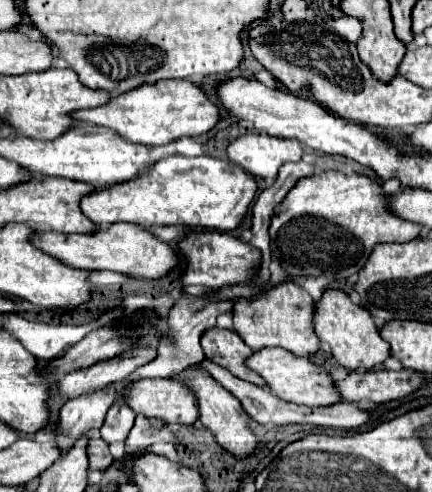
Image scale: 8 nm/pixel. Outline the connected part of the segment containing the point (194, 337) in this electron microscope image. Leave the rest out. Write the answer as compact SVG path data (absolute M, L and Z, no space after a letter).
M183 293L175 305L171 307L169 311L169 317L167 317L167 329L163 331L163 337L159 339L159 355L149 363L149 365L143 365L139 367L137 371L133 371L129 377L125 377L123 385L129 385L129 383L135 383L139 379L147 379L147 377L163 377L163 379L179 379L181 373L191 367L191 365L197 365L205 359L205 353L201 349L201 335L207 331L207 329L213 329L215 327L215 317L219 313L225 313L229 311L233 305L233 301L211 301L207 297L197 297L197 295L187 295Z

